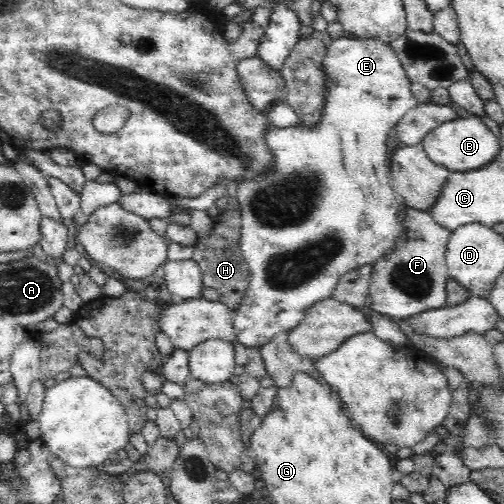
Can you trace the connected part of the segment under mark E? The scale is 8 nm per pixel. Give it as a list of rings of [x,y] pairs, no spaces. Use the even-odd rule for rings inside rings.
[[[344,33],[340,38],[332,40],[328,47],[328,52],[323,60],[324,70],[326,71],[327,87],[329,93],[325,98],[322,120],[313,127],[305,124],[291,126],[288,128],[272,128],[267,132],[266,138],[269,149],[274,153],[276,164],[274,172],[260,175],[255,181],[242,181],[236,187],[236,198],[241,208],[241,237],[239,240],[240,248],[243,250],[243,257],[246,258],[249,266],[250,280],[244,292],[244,298],[240,306],[234,310],[233,329],[236,341],[246,347],[261,347],[270,342],[276,334],[291,331],[306,318],[309,308],[313,307],[319,300],[332,297],[339,278],[358,266],[372,264],[378,258],[386,256],[396,246],[402,222],[406,216],[407,205],[396,194],[391,185],[389,168],[386,161],[386,140],[388,140],[388,130],[396,126],[406,112],[417,107],[419,100],[415,98],[411,91],[411,80],[407,77],[396,51],[389,44],[378,40],[364,39],[355,37],[352,33]]]

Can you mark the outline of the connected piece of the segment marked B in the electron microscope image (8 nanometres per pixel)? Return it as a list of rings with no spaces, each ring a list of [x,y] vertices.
[[[479,117],[456,118],[443,122],[430,131],[421,141],[428,158],[432,162],[442,165],[450,172],[467,172],[478,170],[488,165],[502,148],[502,143]]]

